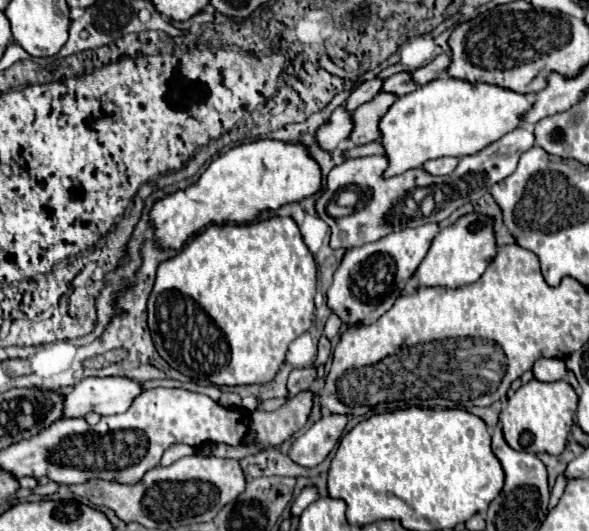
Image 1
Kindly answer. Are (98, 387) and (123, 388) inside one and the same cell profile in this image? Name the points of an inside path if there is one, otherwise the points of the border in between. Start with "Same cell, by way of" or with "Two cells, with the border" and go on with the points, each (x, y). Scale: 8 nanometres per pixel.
Same cell, by way of (110, 393)

